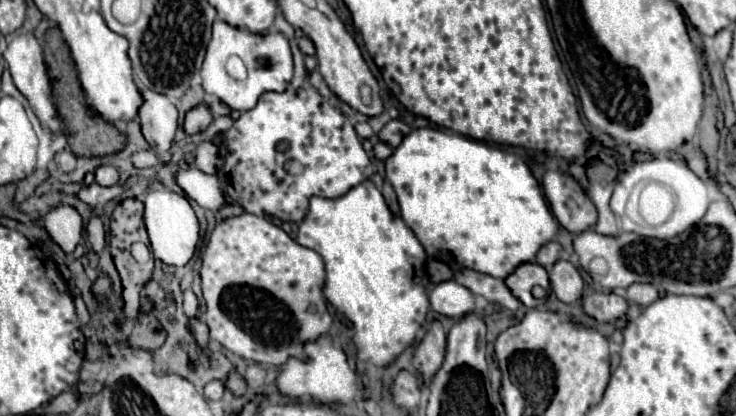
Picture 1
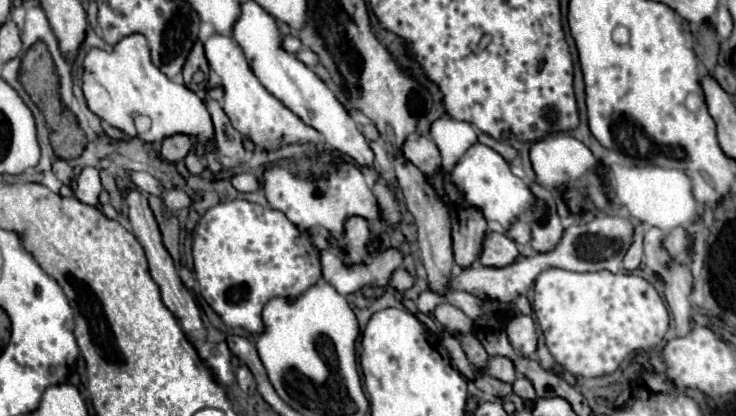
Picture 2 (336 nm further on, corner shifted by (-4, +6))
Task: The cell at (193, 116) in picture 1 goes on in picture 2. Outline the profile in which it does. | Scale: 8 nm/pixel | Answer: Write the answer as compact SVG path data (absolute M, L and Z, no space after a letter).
M174 135L174 137L168 137L168 139L162 141L158 155L164 161L176 163L176 161L182 161L186 157L190 147L192 147L192 141L186 135Z

